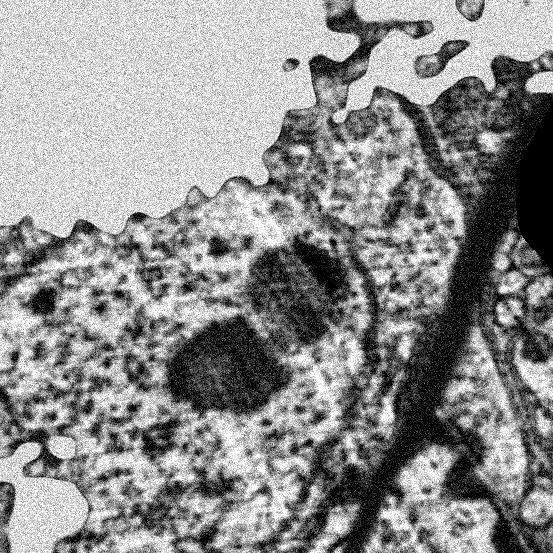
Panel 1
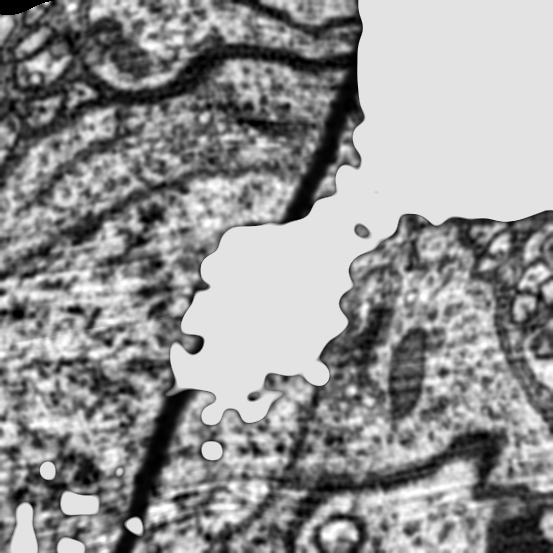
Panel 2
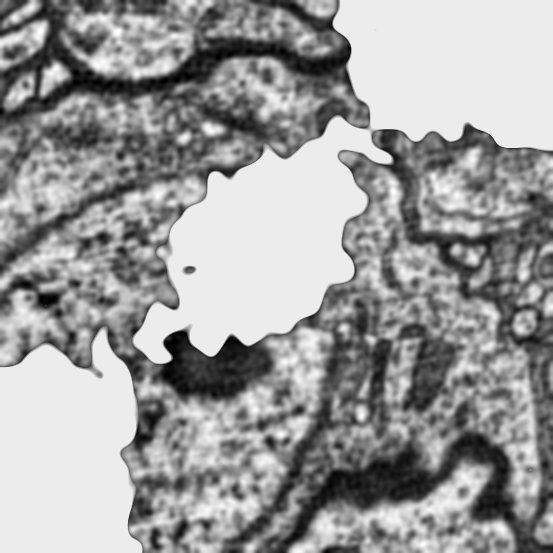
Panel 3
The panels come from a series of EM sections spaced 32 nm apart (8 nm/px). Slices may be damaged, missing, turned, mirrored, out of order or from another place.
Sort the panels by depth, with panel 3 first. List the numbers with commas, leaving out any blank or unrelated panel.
3, 1, 2

